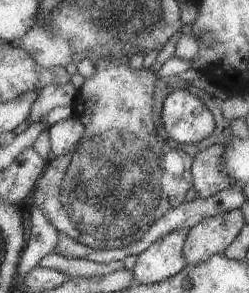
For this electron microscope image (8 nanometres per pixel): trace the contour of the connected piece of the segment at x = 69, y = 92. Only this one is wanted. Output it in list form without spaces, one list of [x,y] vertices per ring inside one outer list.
[[[71,82],[48,85],[39,91],[40,94],[38,94],[36,102],[32,104],[28,118],[24,120],[28,124],[40,121],[43,116],[48,114],[50,110],[56,108],[56,106],[72,106],[73,100],[78,94],[78,90],[74,88]]]

